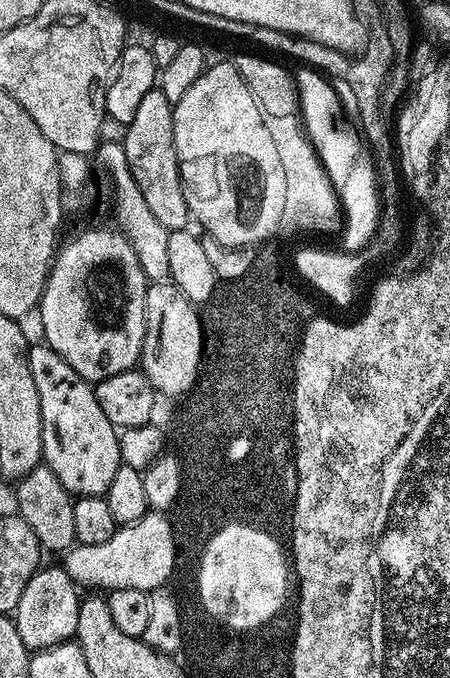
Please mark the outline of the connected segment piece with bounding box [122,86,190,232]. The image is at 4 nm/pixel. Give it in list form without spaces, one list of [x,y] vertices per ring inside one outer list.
[[[159,86],[145,94],[134,114],[134,122],[127,124],[123,132],[125,160],[151,213],[169,232],[187,229],[190,213],[184,186],[180,182],[180,163],[174,146],[174,105],[166,102],[166,94],[162,94]]]

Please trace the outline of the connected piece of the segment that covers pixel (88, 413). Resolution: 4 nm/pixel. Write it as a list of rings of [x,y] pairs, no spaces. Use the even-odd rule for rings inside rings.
[[[43,342],[28,349],[30,374],[38,386],[42,414],[43,463],[73,497],[104,496],[122,463],[120,437],[115,424],[102,414],[95,387],[83,380],[54,349]]]

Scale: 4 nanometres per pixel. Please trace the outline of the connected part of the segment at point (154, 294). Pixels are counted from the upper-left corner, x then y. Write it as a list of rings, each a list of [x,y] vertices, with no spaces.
[[[167,279],[149,283],[146,294],[146,326],[144,327],[144,345],[140,351],[139,367],[144,377],[151,382],[161,397],[183,397],[196,385],[196,376],[200,373],[200,350],[204,346],[204,333],[200,331],[201,313],[197,305],[192,304],[177,290],[175,284]]]

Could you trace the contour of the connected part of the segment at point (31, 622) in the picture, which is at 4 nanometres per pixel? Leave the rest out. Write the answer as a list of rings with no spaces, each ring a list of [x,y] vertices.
[[[62,566],[37,568],[26,582],[26,590],[22,590],[22,598],[18,598],[18,606],[14,613],[16,629],[24,645],[30,650],[49,648],[54,644],[71,641],[76,635],[78,626],[78,610],[82,599],[76,581],[68,577],[68,571]]]

